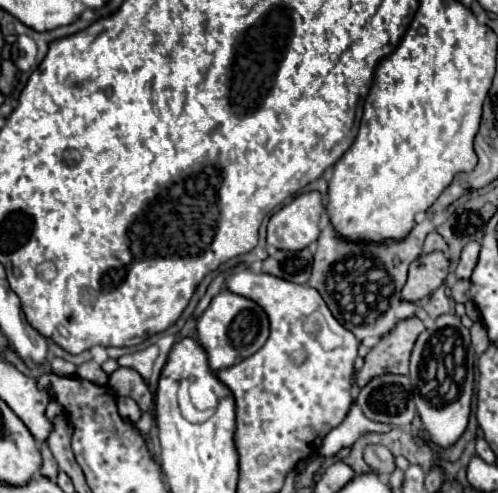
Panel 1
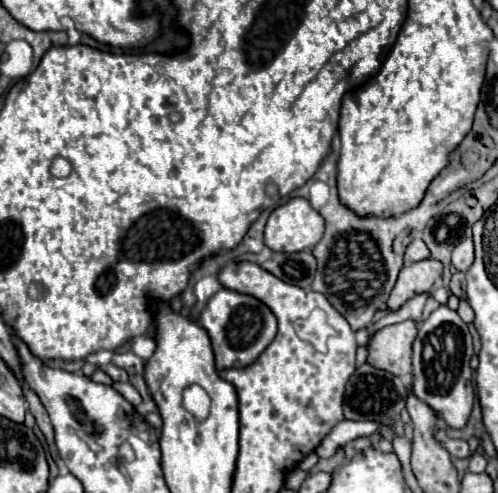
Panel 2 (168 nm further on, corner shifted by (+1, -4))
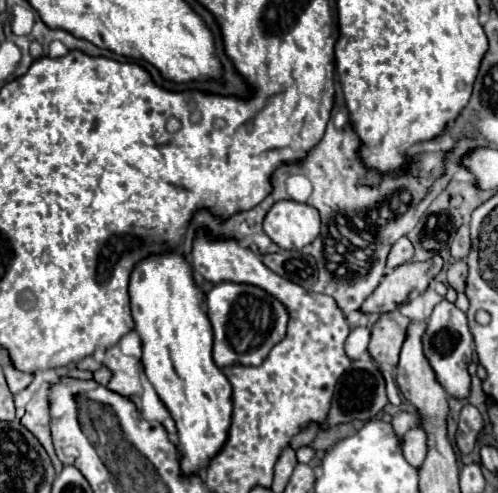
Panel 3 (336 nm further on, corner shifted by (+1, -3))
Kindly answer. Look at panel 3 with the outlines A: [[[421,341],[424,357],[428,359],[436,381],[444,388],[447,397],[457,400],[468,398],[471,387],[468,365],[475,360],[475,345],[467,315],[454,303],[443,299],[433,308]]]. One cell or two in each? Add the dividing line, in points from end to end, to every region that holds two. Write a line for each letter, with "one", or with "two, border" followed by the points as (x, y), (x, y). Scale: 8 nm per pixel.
A: one

